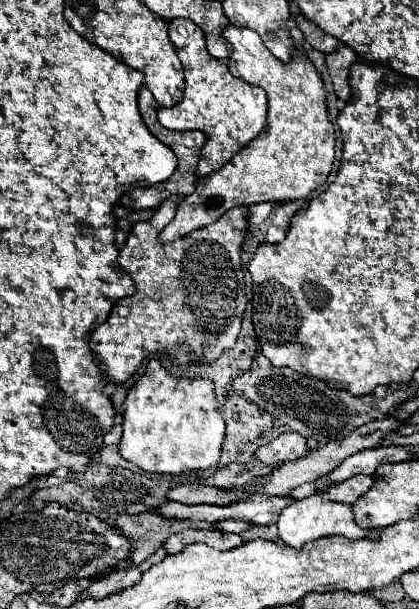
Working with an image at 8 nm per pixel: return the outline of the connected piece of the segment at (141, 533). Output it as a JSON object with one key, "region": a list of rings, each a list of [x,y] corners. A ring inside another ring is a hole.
{"region":[[[146,511],[140,515],[122,515],[118,517],[118,529],[130,537],[132,549],[130,561],[120,563],[120,567],[130,567],[146,561],[156,549],[160,549],[172,533],[184,529],[216,529],[214,523],[206,521],[188,521],[188,519],[166,519],[156,511]]]}

